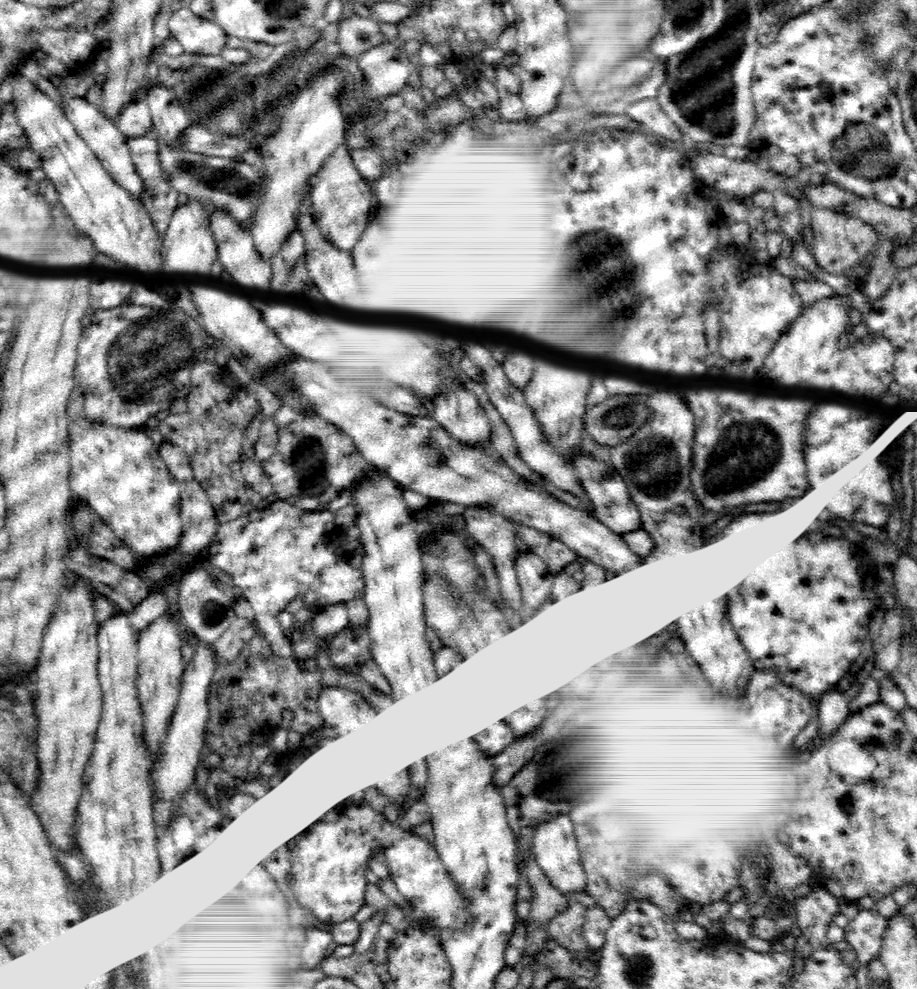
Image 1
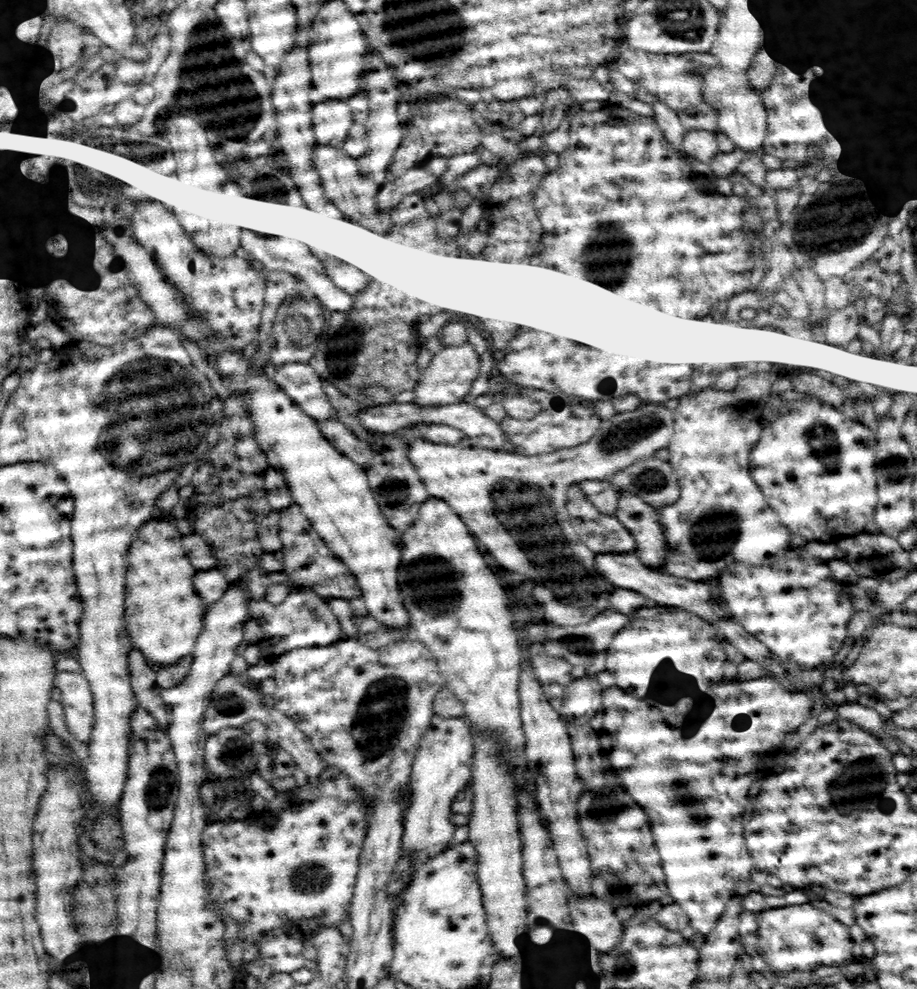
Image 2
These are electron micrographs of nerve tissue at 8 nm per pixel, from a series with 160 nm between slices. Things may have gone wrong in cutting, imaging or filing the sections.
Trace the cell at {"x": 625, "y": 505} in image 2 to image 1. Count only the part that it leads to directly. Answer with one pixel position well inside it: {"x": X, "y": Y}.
{"x": 655, "y": 462}

